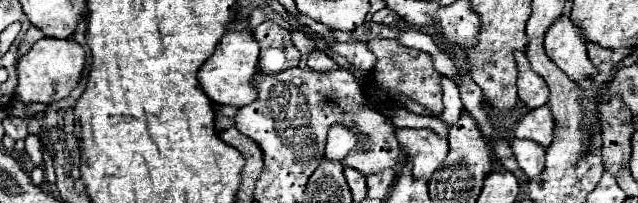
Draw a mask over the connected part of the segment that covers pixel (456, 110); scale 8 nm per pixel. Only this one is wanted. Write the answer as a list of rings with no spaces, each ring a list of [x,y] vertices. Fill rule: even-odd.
[[[441,77],[441,87],[443,87],[443,105],[445,105],[445,109],[439,115],[439,119],[447,127],[453,127],[457,123],[461,111],[463,111],[463,103],[461,103],[461,97],[459,97],[459,87],[449,77]]]

